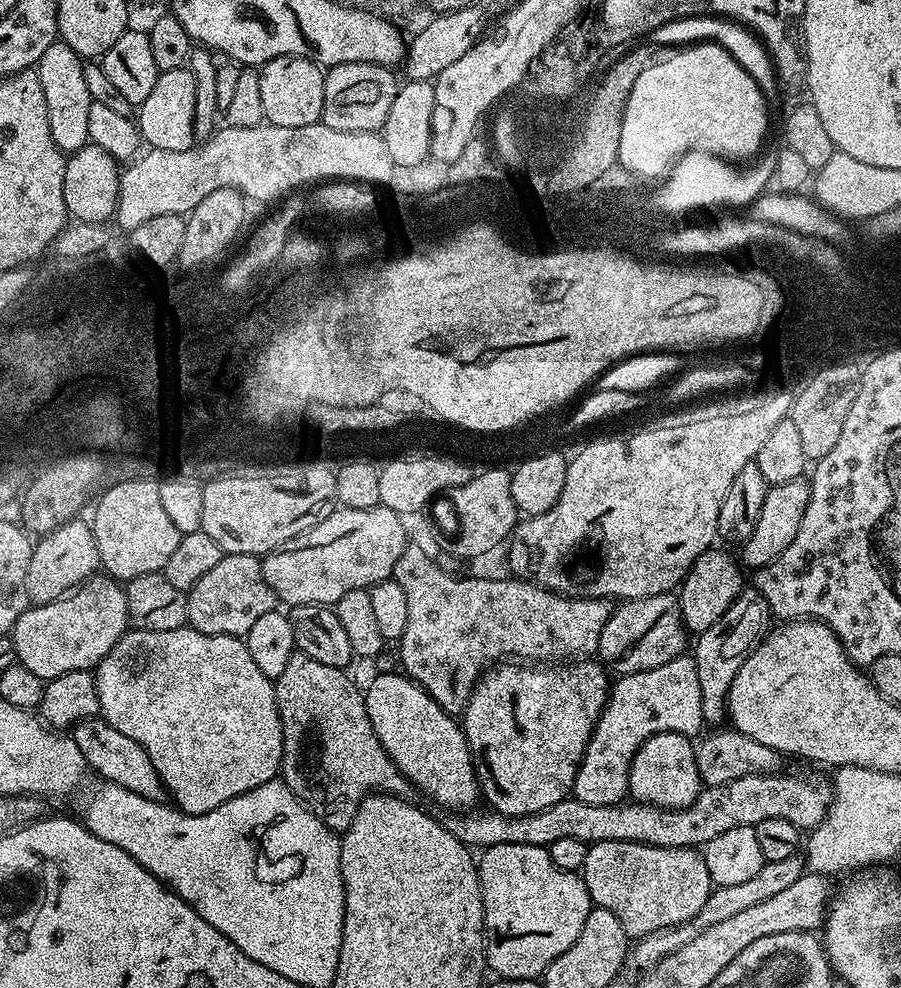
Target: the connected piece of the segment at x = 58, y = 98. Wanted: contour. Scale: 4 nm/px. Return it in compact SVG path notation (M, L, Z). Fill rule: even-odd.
M63 42L51 44L46 49L46 54L42 54L40 63L35 65L34 70L38 74L38 78L42 82L42 95L46 97L46 114L50 118L50 134L54 138L54 142L65 154L76 153L85 144L89 143L88 131L88 115L90 114L90 106L93 99L90 90L86 90L86 80L83 71L82 57L74 50L70 50L70 46Z

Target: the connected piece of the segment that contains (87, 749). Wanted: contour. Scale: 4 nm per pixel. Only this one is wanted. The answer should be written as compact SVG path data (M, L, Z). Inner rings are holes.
M89 718L80 720L71 729L72 741L82 750L82 758L86 758L89 768L101 780L109 780L118 786L126 786L133 794L142 794L142 798L163 801L166 789L160 780L160 775L154 770L154 764L150 762L150 756L134 738L126 738L119 730L114 730L102 718Z

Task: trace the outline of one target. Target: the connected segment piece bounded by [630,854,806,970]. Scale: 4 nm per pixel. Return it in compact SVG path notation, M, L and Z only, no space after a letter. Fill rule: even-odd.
M797 854L786 858L782 862L774 862L773 864L765 862L762 870L758 870L758 874L754 874L754 878L748 879L747 882L742 882L739 886L713 887L710 898L706 898L706 906L702 906L702 910L698 910L698 914L694 914L692 920L682 922L673 928L654 930L654 934L639 937L631 945L630 964L640 968L639 970L654 967L658 962L662 962L662 958L674 954L674 950L686 946L686 942L690 942L690 938L698 938L698 934L702 930L706 930L710 926L714 926L715 923L722 922L734 914L739 914L739 912L746 910L750 906L758 906L758 902L766 902L766 898L771 898L773 894L779 894L782 890L787 890L793 882L798 882L798 878L804 875L805 871L805 857Z

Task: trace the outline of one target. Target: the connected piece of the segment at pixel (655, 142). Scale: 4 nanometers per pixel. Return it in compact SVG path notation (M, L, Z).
M696 42L691 46L681 47L673 51L666 62L658 62L658 66L650 66L650 70L645 70L638 77L638 82L634 82L634 90L630 90L622 118L620 139L624 163L628 168L650 174L653 170L659 170L662 162L667 162L670 157L678 160L694 150L712 152L728 162L744 162L740 160L747 156L755 157L765 147L768 108L764 103L766 97L754 78L750 78L750 74L742 70L740 63L719 44Z

